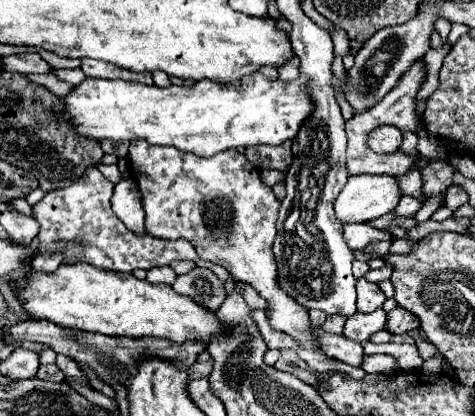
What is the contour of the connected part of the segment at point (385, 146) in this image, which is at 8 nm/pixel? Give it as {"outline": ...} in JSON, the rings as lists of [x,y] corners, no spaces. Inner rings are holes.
{"outline":[[[378,126],[368,136],[368,148],[374,152],[396,152],[402,144],[402,132],[396,126]]]}

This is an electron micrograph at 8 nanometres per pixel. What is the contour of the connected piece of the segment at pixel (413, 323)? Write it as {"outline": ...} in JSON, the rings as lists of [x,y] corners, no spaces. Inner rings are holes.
{"outline":[[[396,306],[392,312],[388,312],[388,320],[386,320],[384,328],[390,334],[404,334],[404,332],[410,332],[414,328],[420,328],[420,322],[408,310]]]}

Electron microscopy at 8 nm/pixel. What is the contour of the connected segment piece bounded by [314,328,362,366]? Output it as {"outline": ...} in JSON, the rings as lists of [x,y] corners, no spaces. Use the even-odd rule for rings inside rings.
{"outline":[[[316,328],[314,342],[324,352],[328,352],[330,358],[342,360],[342,362],[352,364],[352,366],[362,364],[362,346],[358,342],[354,342],[354,340],[344,338],[342,334],[330,334],[330,332],[324,332],[322,328]]]}

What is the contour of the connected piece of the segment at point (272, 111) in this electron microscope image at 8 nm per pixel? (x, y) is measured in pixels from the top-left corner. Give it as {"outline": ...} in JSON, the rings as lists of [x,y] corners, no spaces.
{"outline":[[[260,72],[252,74],[252,84],[240,84],[240,88],[232,84],[216,84],[212,80],[198,80],[194,86],[146,86],[140,82],[124,82],[124,80],[102,80],[102,78],[86,78],[82,84],[74,88],[66,98],[62,98],[64,110],[72,116],[72,128],[80,136],[94,140],[136,140],[142,138],[150,144],[158,146],[174,146],[182,152],[192,152],[196,156],[214,156],[218,152],[230,148],[248,148],[248,146],[278,146],[286,140],[292,140],[304,120],[312,116],[314,102],[306,92],[308,76],[300,76],[292,82],[268,80]]]}

